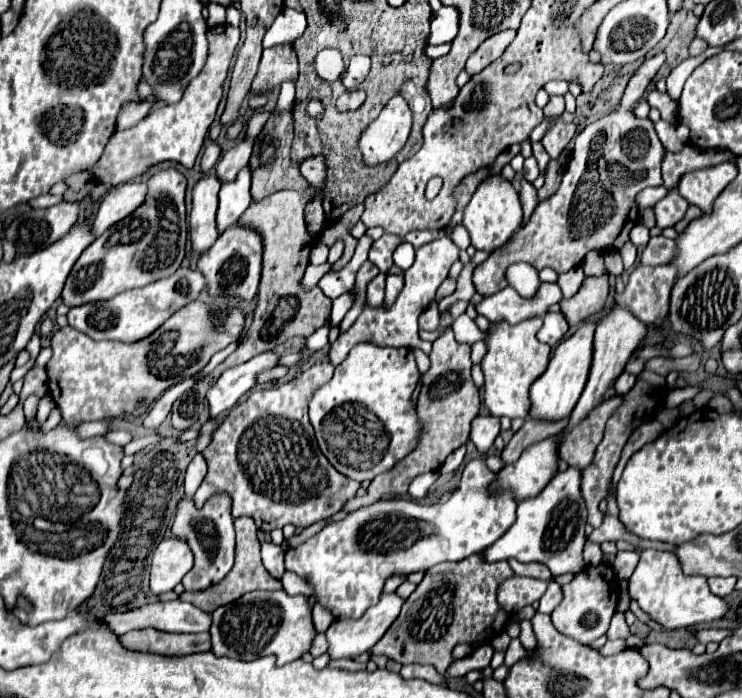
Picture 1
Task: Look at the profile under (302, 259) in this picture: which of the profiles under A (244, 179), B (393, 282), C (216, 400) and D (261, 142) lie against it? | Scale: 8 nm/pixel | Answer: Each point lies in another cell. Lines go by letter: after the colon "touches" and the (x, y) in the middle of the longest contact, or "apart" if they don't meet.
A: touches (244, 212)
B: apart
C: touches (239, 364)
D: touches (280, 190)

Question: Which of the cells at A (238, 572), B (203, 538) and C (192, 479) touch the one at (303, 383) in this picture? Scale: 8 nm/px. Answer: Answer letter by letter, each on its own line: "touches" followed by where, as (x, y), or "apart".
A: touches (248, 516)
B: touches (213, 494)
C: touches (204, 475)

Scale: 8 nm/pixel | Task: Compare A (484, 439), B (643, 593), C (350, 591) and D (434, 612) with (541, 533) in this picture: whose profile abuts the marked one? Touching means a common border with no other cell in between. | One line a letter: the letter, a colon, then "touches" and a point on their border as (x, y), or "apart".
A: apart
B: apart
C: touches (507, 530)
D: touches (492, 561)

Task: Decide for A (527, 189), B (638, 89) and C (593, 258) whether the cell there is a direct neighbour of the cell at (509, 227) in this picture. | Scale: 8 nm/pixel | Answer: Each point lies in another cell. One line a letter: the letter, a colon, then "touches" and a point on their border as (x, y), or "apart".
A: touches (521, 208)
B: touches (506, 241)
C: apart

